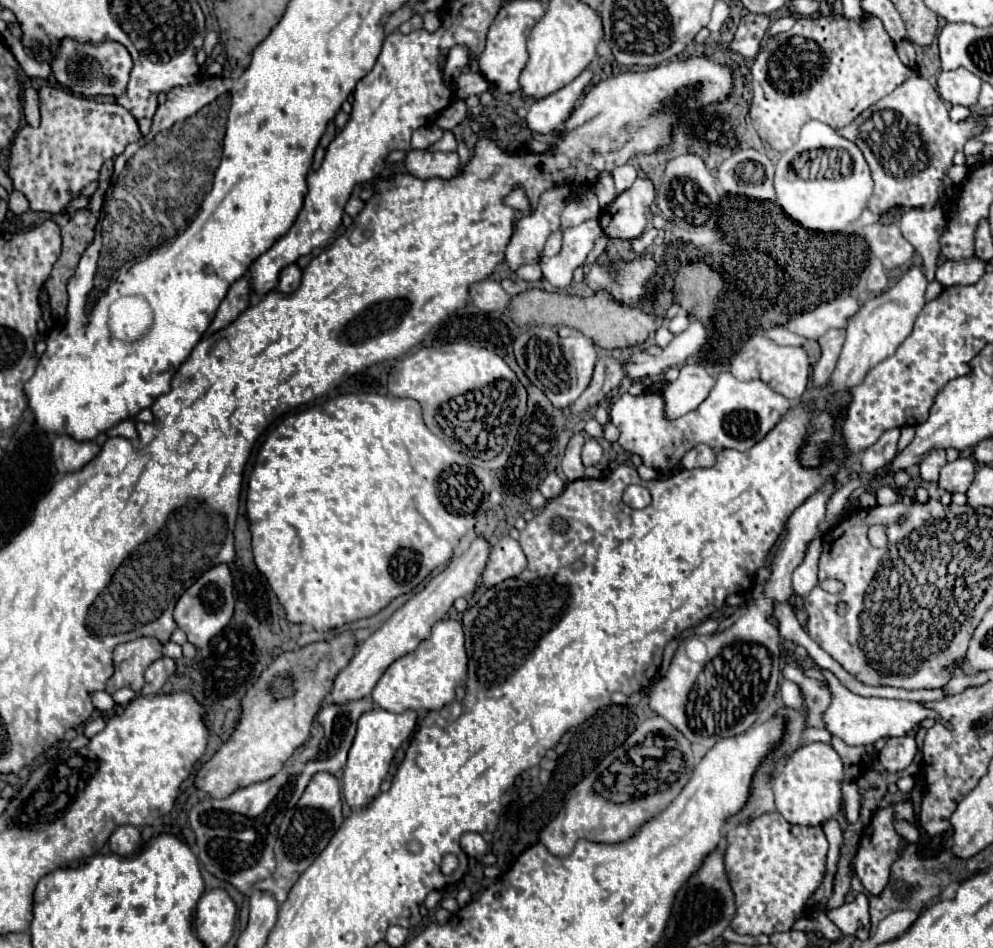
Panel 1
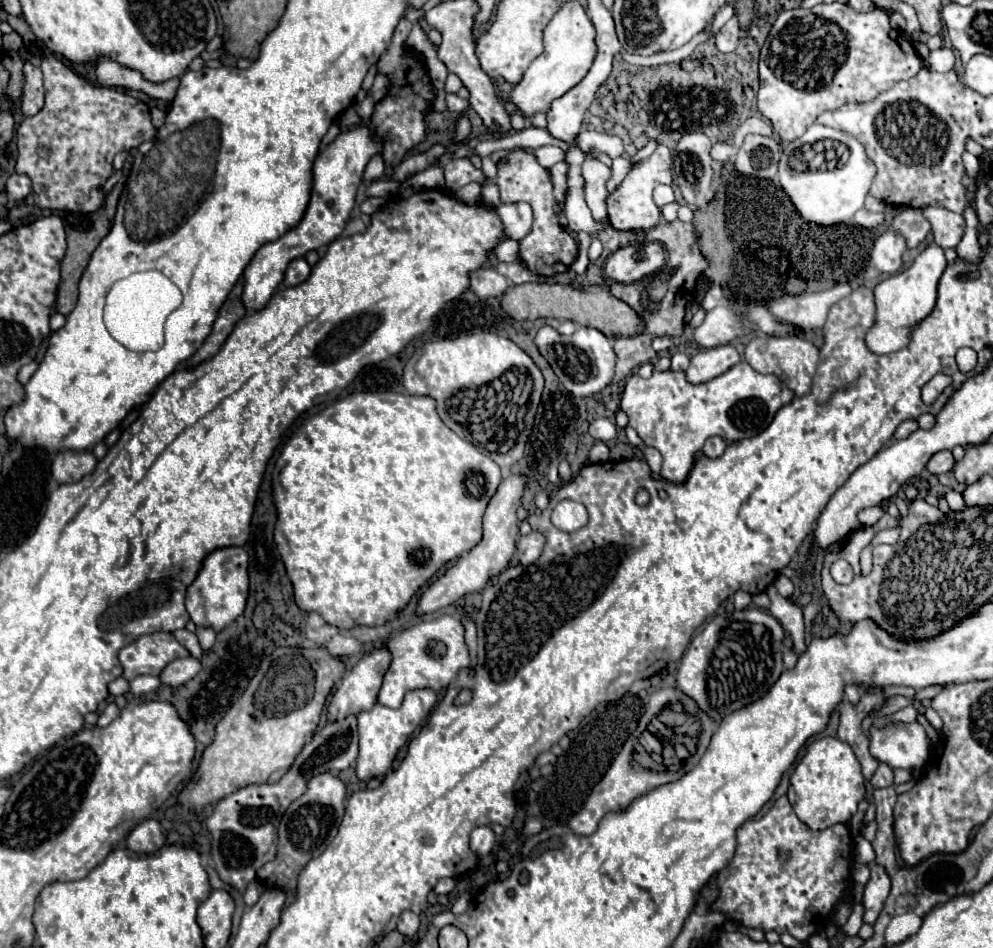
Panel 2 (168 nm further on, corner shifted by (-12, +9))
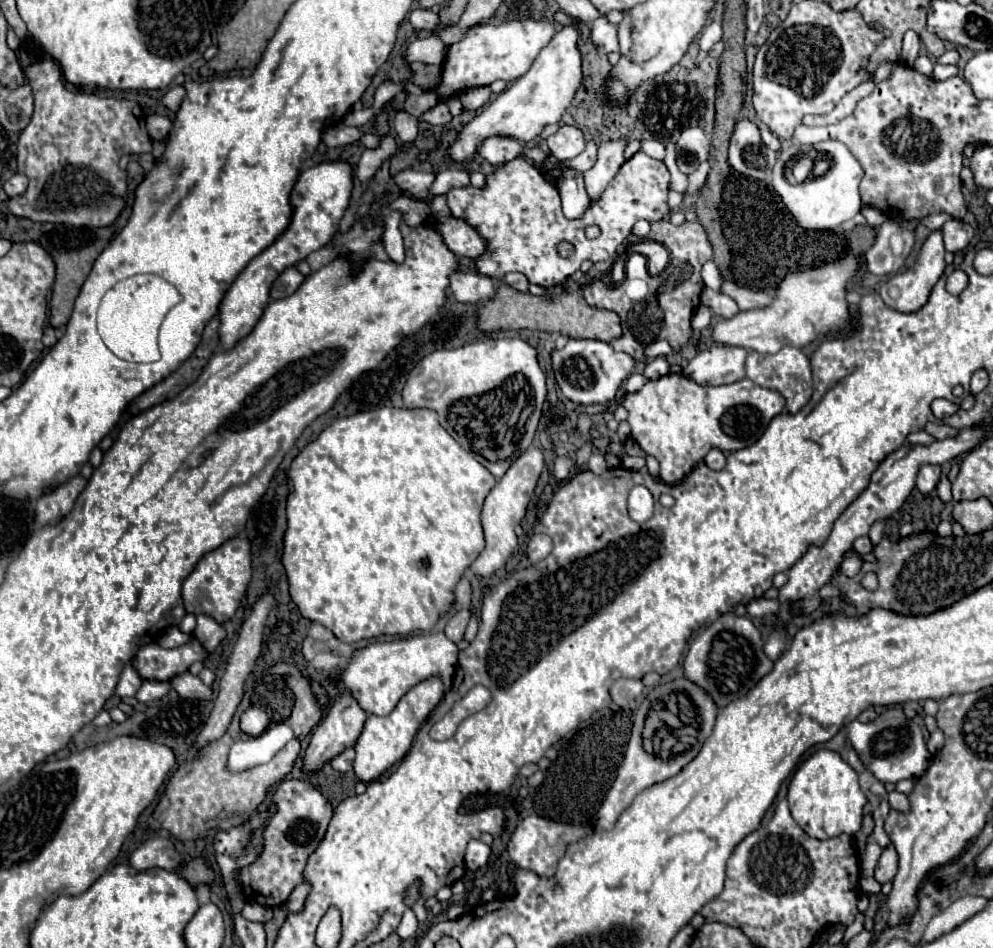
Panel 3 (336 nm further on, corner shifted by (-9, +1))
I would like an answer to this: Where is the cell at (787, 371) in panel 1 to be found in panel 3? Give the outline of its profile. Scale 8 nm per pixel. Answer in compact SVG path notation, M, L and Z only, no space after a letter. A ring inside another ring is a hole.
M787 345L775 355L761 355L757 351L749 351L747 361L745 361L745 369L747 369L747 377L751 381L755 381L757 385L767 387L767 389L777 389L787 399L787 409L791 413L797 413L811 399L811 393L813 393L811 363L809 363L807 355L797 347Z

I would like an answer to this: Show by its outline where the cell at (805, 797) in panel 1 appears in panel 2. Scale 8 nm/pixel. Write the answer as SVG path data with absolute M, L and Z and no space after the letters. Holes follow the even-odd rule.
M822 737L806 747L806 755L790 775L788 799L792 809L810 829L826 829L834 823L848 823L864 799L864 777L852 747L836 737Z

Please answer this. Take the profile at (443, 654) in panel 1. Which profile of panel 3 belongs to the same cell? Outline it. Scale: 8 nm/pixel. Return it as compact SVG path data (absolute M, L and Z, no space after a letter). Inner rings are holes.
M443 631L439 633L421 633L407 639L397 639L389 643L373 643L357 651L349 667L341 673L341 683L357 697L359 705L373 715L389 715L399 699L415 687L419 681L429 677L439 677L449 689L455 667L457 667L459 647L447 639Z

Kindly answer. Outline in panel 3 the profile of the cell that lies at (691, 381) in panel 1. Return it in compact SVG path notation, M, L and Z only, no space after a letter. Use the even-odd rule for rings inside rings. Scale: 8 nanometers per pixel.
M713 345L697 353L683 369L683 375L699 385L733 383L745 377L745 357L747 351L741 347Z

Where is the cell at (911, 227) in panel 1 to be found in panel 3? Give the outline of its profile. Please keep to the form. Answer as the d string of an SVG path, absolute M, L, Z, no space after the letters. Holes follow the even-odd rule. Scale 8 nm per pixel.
M947 221L943 227L941 227L941 233L943 233L943 241L945 241L945 249L955 253L955 251L963 251L971 237L973 237L973 227L965 221Z

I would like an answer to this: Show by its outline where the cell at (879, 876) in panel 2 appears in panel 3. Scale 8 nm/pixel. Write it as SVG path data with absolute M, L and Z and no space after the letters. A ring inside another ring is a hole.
M889 845L887 849L883 849L883 855L877 863L877 869L875 869L875 881L879 885L885 885L887 881L891 881L897 873L897 853L895 849Z

